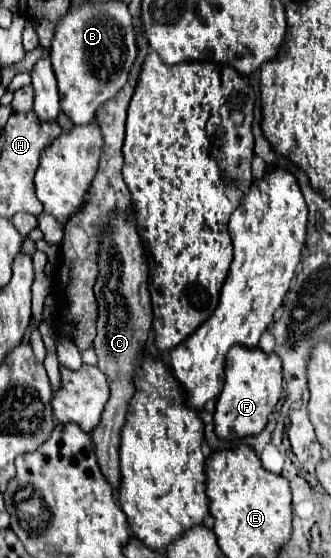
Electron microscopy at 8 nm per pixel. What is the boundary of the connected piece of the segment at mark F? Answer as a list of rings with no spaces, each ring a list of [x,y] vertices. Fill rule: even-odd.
[[[232,346],[226,358],[224,390],[218,396],[214,408],[216,436],[224,442],[234,442],[246,436],[260,434],[268,422],[268,414],[280,400],[280,392],[282,392],[282,364],[274,352],[264,354],[260,348],[244,350],[240,346]]]

